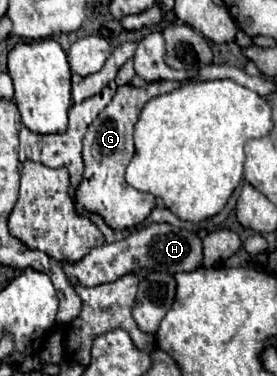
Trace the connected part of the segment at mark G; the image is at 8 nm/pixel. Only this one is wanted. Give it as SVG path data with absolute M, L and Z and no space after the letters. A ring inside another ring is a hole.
M151 82L143 88L135 86L119 86L111 104L93 120L89 132L83 140L83 162L85 172L83 180L75 190L75 208L79 214L95 212L99 214L109 228L121 232L139 226L155 208L155 196L139 192L135 188L127 188L125 184L125 168L133 158L133 128L139 120L143 106L159 96L179 88L179 82Z

